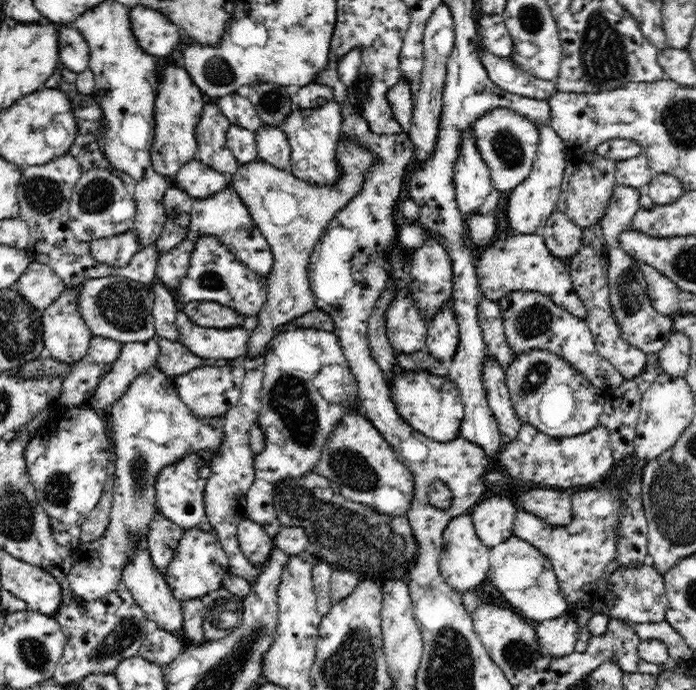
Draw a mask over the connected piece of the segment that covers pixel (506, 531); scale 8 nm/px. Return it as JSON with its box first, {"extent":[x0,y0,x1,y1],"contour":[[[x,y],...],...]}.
{"extent":[471,497,519,548],"contour":[[[506,497],[484,498],[471,508],[471,519],[482,543],[488,548],[506,542],[513,535],[513,524],[519,510]]]}

